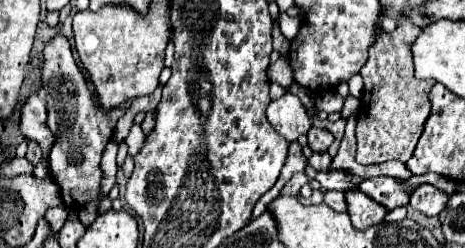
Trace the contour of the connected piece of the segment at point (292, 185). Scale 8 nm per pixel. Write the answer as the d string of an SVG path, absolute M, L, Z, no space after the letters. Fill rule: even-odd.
M301 171L301 173L295 173L295 175L285 183L285 187L283 187L281 193L285 193L285 195L299 195L299 189L301 189L305 183L309 183L307 175L305 175L303 171Z

